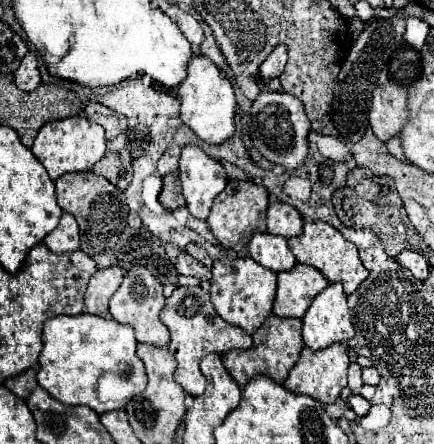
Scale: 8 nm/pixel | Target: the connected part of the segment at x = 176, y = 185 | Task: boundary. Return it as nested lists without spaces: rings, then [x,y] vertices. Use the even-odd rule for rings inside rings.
[[[170,172],[168,176],[164,176],[164,186],[162,186],[162,192],[160,192],[160,202],[168,210],[176,210],[180,206],[186,206],[186,200],[182,196],[180,182],[178,182],[178,172]]]

